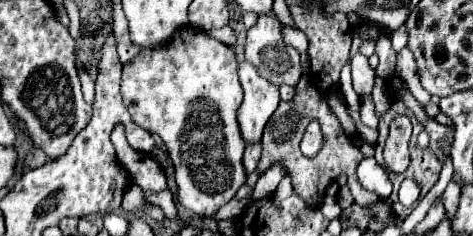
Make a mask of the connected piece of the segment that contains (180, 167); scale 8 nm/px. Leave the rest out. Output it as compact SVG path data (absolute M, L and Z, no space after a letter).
M186 25L176 31L168 45L144 49L132 61L124 63L120 93L132 119L146 131L160 135L166 143L176 169L180 205L196 215L210 217L236 195L244 185L246 175L242 169L244 141L236 123L236 109L242 103L242 87L236 73L236 55L230 45Z

